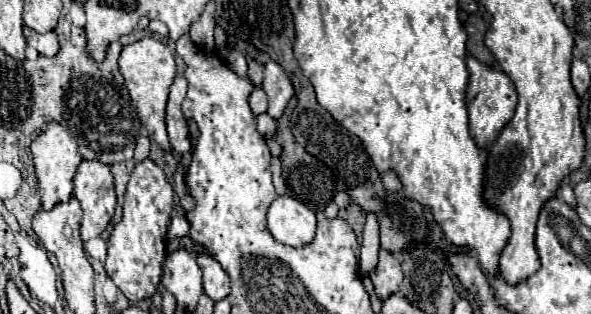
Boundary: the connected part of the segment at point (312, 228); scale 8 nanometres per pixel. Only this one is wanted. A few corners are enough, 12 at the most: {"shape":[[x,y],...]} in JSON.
{"shape":[[282,195],[268,209],[272,237],[304,247],[316,235],[316,213]]}

